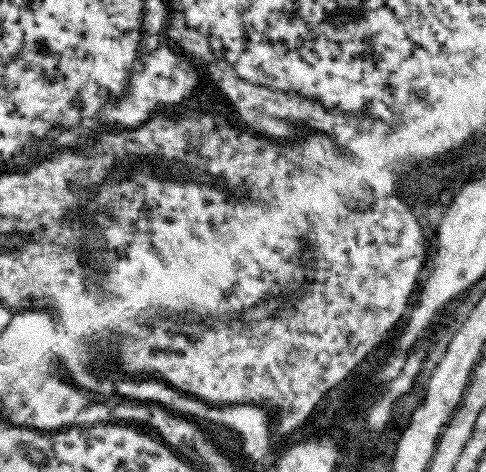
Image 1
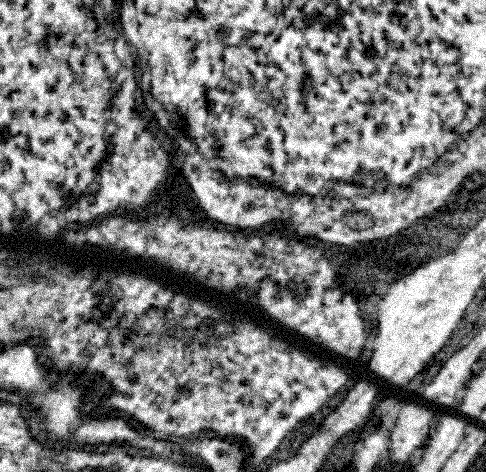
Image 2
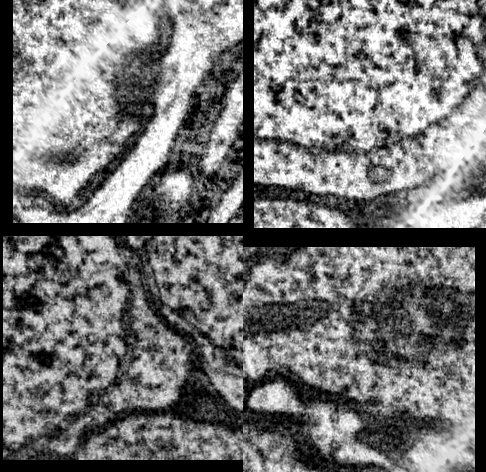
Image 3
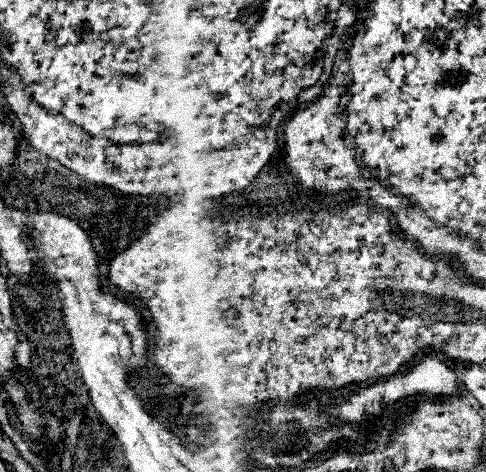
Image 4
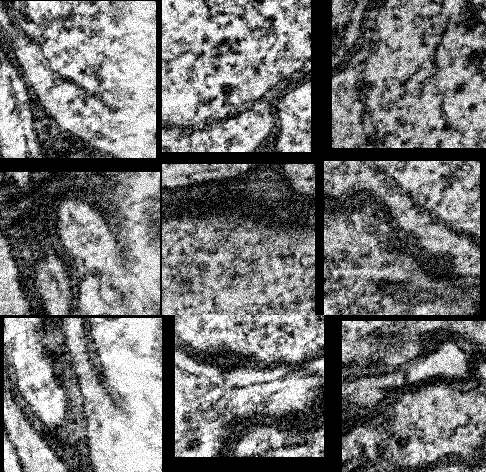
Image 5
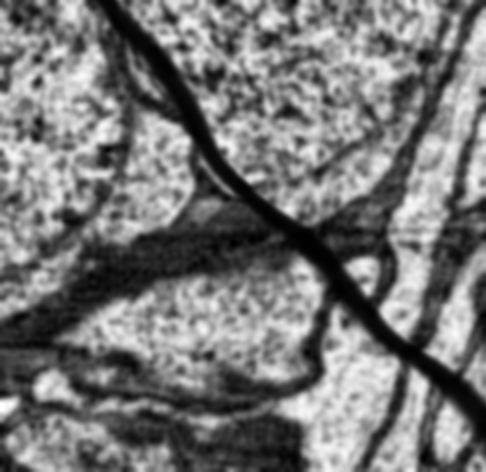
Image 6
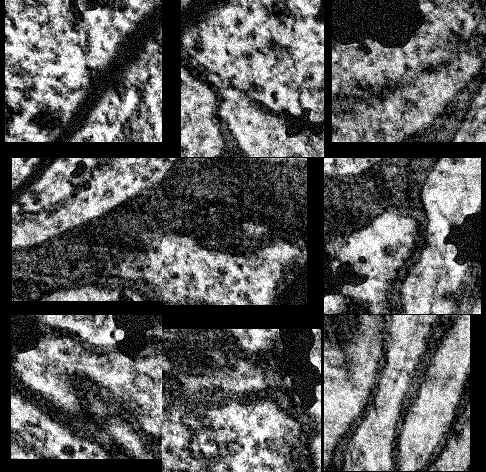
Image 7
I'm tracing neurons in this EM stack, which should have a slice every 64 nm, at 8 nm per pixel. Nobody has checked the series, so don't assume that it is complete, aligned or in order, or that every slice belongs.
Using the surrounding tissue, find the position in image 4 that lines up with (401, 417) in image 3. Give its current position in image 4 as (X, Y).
(311, 406)

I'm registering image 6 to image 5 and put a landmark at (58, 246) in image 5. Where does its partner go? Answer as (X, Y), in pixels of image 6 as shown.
(385, 298)

